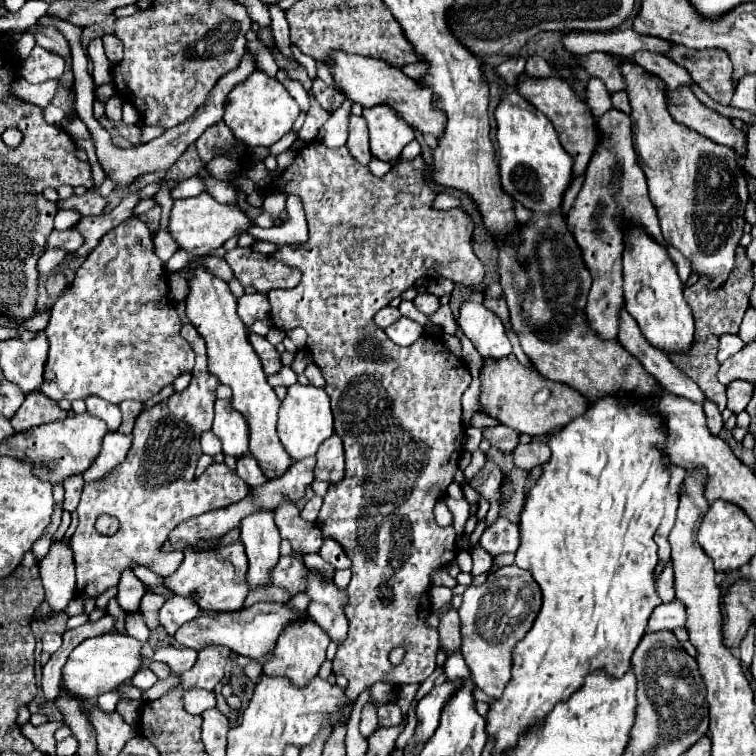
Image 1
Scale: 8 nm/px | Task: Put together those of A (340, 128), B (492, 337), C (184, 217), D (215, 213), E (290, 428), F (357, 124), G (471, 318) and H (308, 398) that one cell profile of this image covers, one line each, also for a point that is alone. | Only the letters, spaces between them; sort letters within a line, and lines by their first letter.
A
B G
C D
E H
F

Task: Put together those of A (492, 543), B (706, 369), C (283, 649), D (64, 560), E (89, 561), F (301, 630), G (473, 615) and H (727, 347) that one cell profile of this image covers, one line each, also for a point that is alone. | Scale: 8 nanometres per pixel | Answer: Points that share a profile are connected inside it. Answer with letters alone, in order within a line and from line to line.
A
B
C F
D
E
G
H

